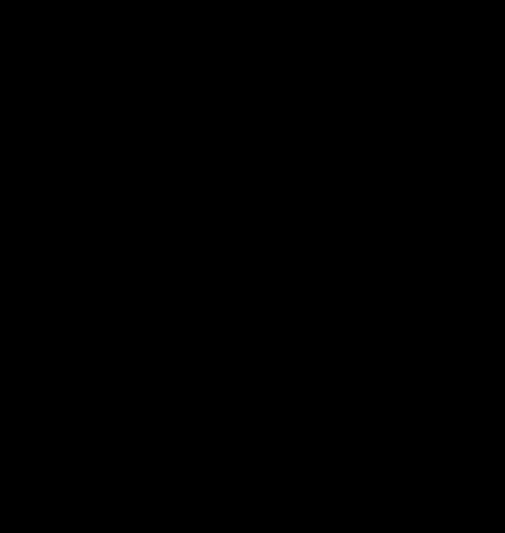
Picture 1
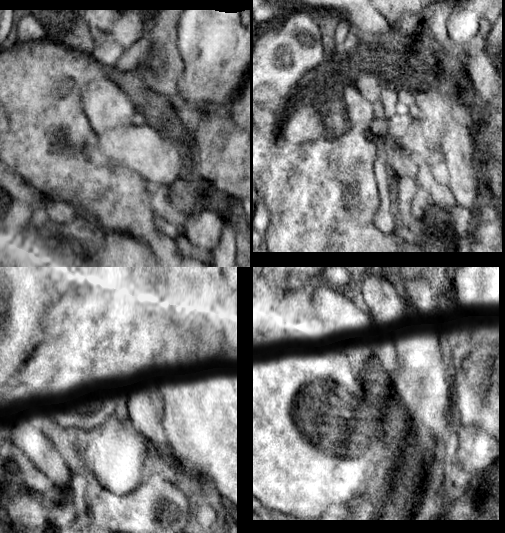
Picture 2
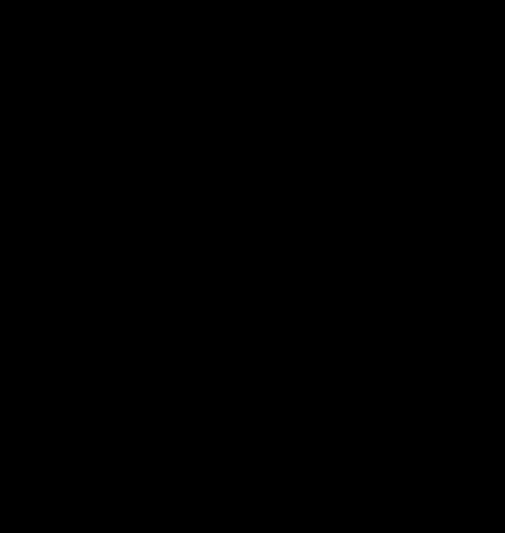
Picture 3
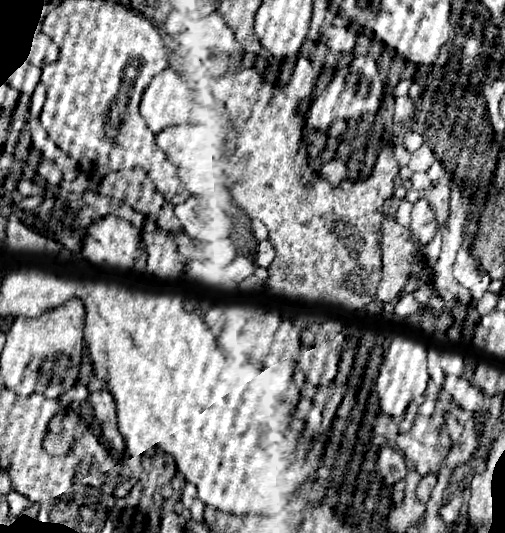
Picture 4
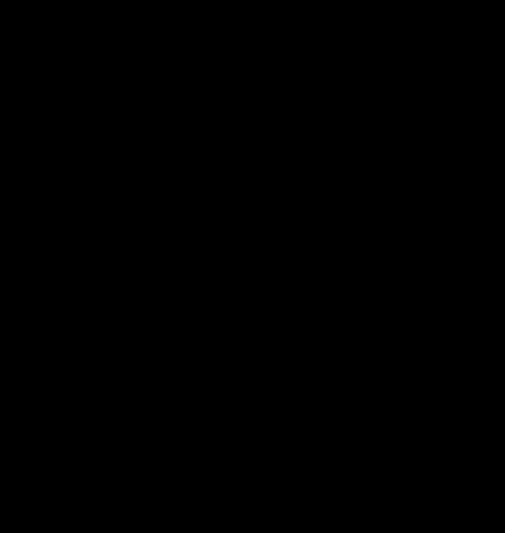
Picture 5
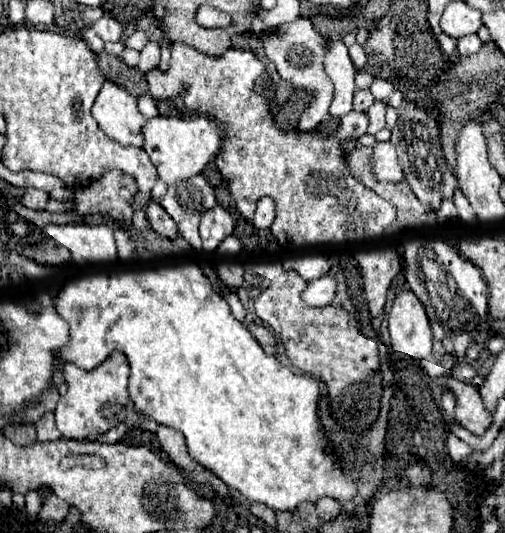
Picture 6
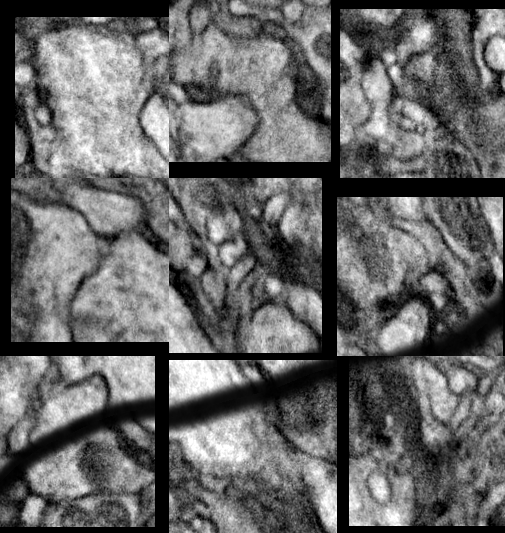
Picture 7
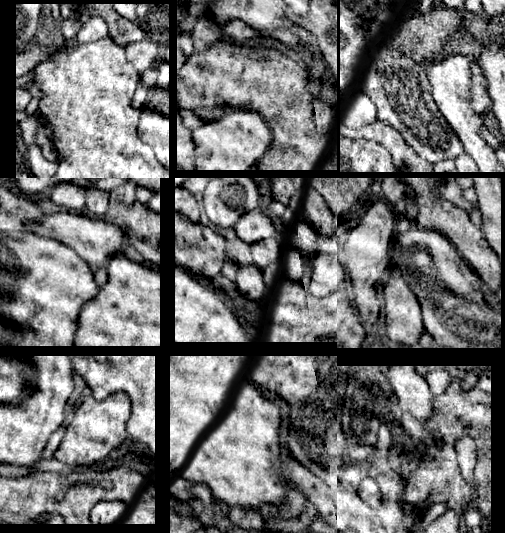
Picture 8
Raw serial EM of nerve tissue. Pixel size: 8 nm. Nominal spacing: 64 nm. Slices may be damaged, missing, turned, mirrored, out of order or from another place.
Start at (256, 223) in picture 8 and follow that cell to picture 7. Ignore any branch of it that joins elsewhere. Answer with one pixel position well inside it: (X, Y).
(224, 223)

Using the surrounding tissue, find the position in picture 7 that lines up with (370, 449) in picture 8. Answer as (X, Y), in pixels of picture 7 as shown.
(384, 442)

